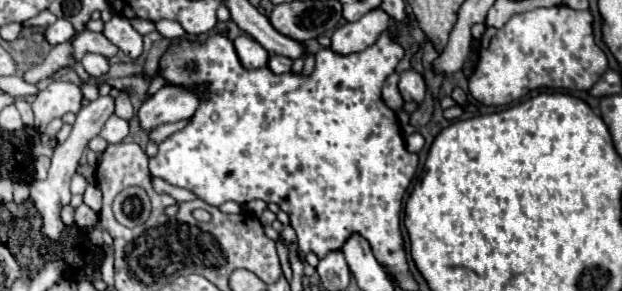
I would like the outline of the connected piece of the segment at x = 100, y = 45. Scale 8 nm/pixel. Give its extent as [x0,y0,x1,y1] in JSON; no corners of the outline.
[72,31,116,61]

